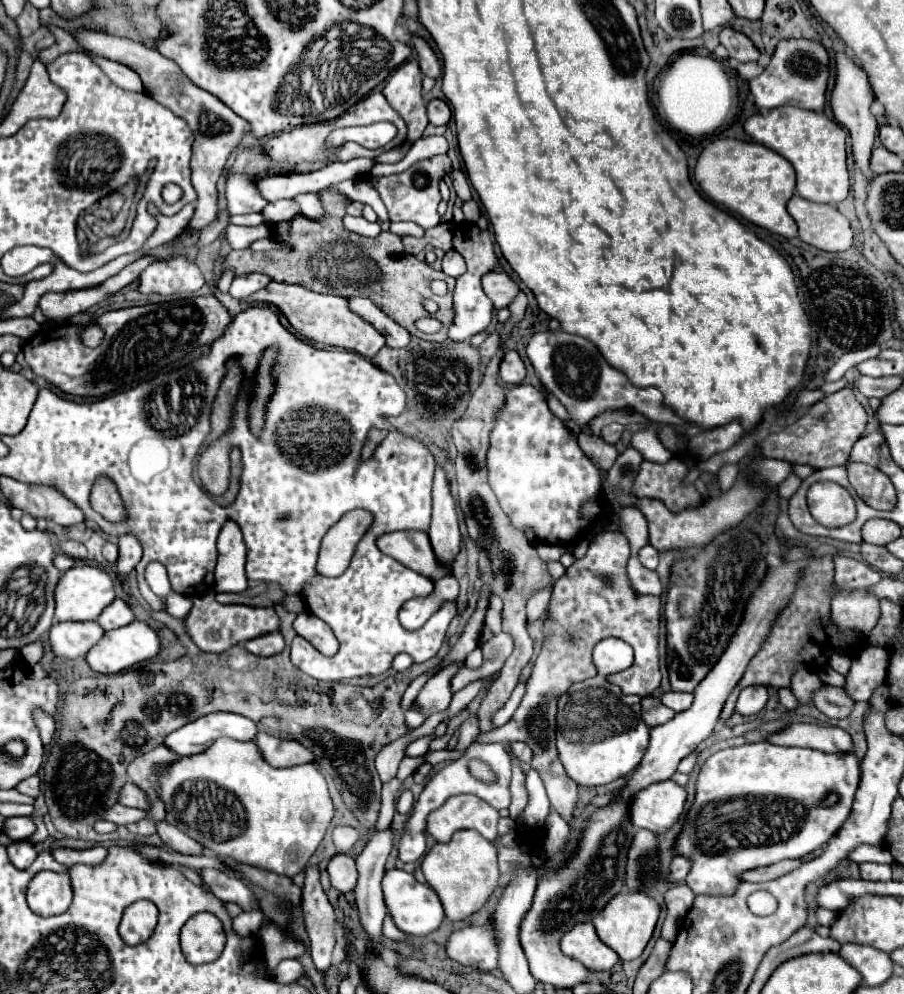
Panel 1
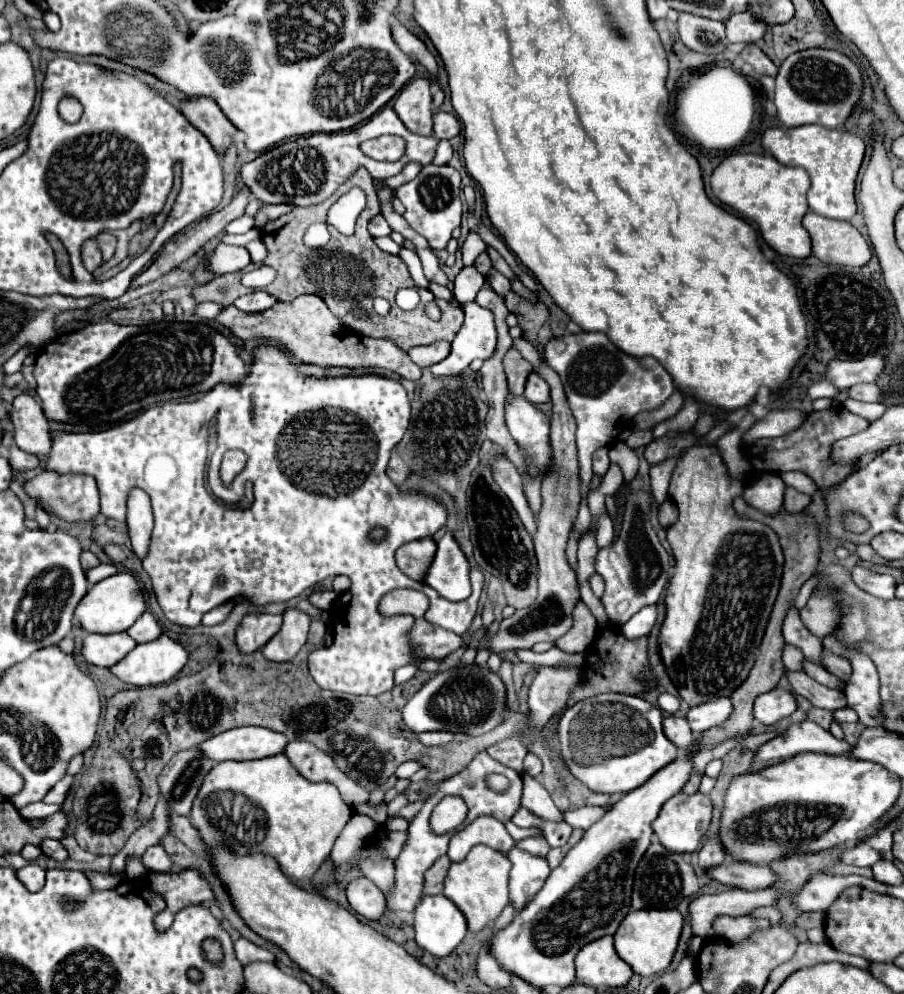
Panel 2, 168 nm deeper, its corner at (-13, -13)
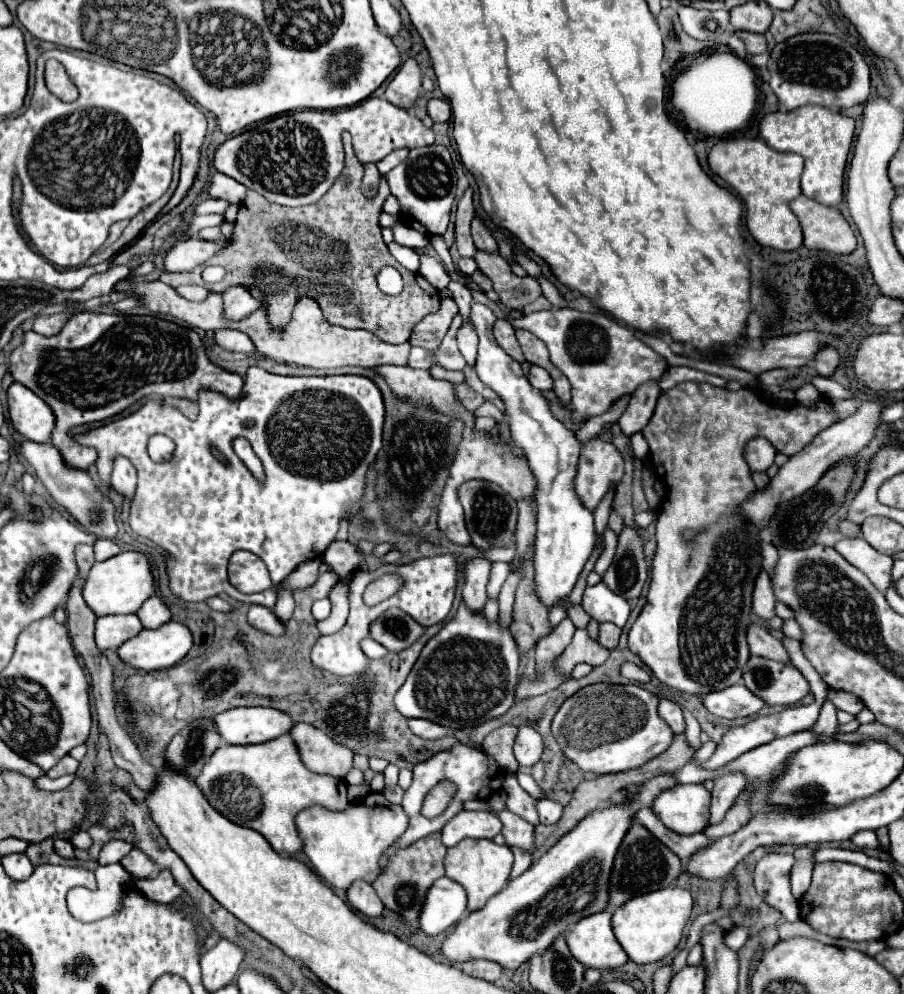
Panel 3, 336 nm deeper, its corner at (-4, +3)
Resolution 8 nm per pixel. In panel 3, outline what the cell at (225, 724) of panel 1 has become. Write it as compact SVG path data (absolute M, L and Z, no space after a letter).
M231 708L213 716L219 736L227 744L259 744L287 734L293 720L275 708Z

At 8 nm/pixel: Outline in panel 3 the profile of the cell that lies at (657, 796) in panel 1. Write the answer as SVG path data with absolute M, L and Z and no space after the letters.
M677 784L653 800L653 814L677 834L705 830L711 794L703 784Z

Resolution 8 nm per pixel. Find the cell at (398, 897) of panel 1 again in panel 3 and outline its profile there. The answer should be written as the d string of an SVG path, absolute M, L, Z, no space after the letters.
M443 876L435 880L425 894L419 914L419 928L429 936L437 936L461 920L465 906L465 890Z

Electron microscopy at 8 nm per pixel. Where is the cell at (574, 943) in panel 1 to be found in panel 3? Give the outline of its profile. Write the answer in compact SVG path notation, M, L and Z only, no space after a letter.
M607 910L577 922L567 934L567 946L585 968L611 970L627 962L627 954L611 930L611 912Z

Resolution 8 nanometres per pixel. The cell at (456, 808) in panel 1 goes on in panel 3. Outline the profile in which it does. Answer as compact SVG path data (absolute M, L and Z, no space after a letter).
M461 810L457 816L453 816L445 828L443 844L455 846L463 838L493 838L501 832L501 820L491 812L473 812L473 810Z

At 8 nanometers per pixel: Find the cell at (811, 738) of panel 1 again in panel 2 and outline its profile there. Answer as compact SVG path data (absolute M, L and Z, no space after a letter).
M798 722L792 724L784 734L768 740L758 748L754 760L784 760L802 752L820 752L820 754L846 754L852 746L846 740L836 740L828 730L816 722Z

